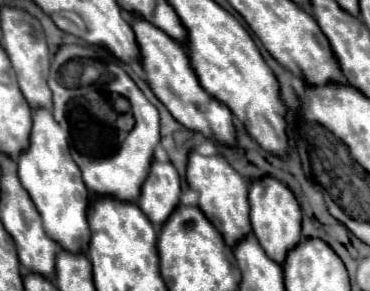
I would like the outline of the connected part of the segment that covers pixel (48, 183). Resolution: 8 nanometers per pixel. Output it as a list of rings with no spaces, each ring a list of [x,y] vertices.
[[[49,109],[33,111],[33,127],[29,137],[29,147],[21,151],[19,163],[19,181],[31,195],[37,211],[43,219],[45,233],[57,241],[63,249],[73,253],[87,253],[89,247],[89,223],[87,223],[87,203],[89,191],[81,179],[71,153],[69,153],[70,134],[68,126],[60,125],[53,119]]]

